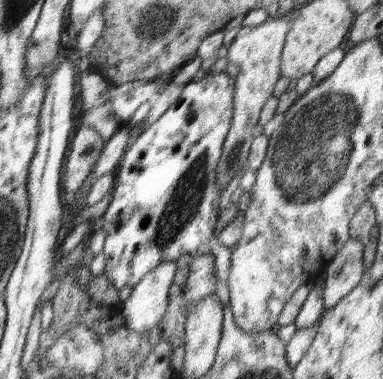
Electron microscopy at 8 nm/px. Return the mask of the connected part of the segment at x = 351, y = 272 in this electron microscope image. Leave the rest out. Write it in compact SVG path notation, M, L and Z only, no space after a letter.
M349 238L336 253L324 272L323 305L332 308L338 304L365 274L362 239Z

